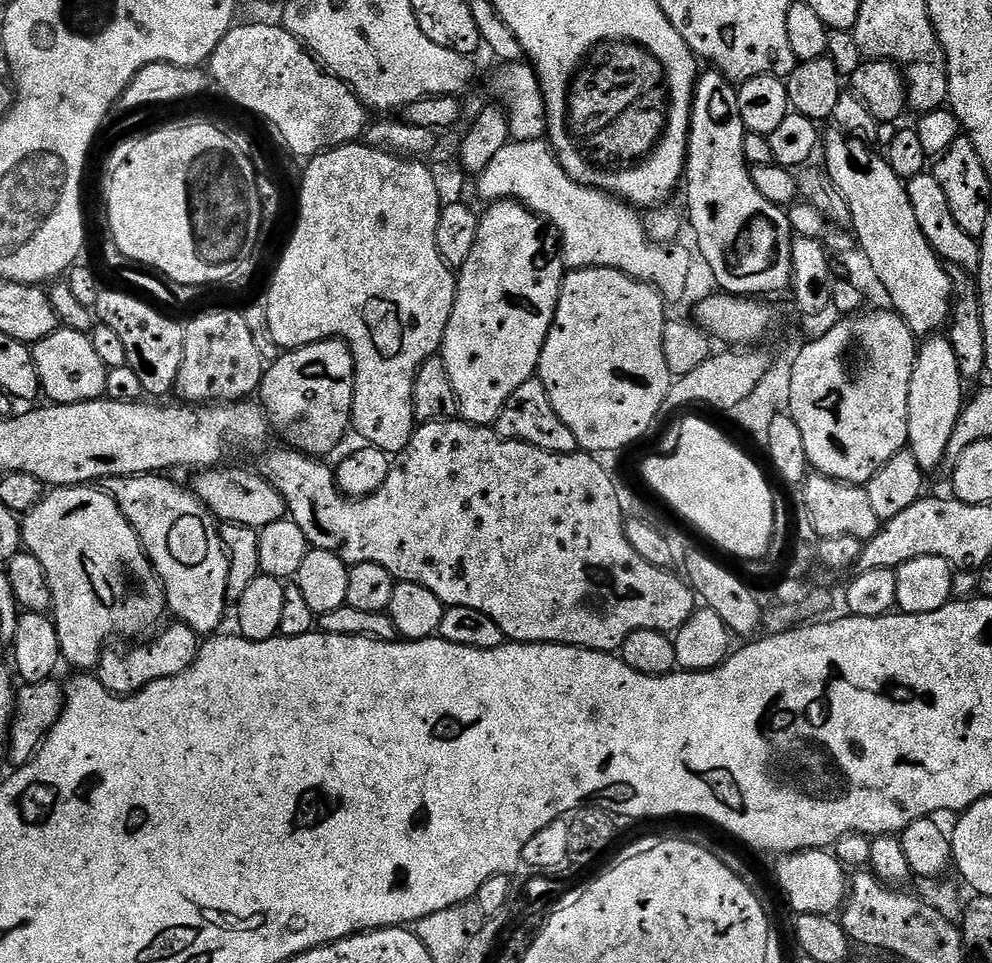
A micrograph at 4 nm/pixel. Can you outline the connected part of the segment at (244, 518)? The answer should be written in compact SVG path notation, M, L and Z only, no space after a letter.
M217 466L201 471L194 485L196 497L210 509L217 521L225 524L241 524L259 530L270 526L270 522L285 519L288 511L286 502L282 494L278 494L278 490L270 486L270 482L257 476L255 471L243 472L240 468L228 467Z

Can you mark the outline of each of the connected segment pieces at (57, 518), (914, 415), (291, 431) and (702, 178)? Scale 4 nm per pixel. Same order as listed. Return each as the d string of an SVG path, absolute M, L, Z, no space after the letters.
M103 487L52 488L34 510L23 513L20 529L23 547L42 562L46 579L50 581L50 615L56 622L60 654L65 665L73 664L76 670L95 669L115 636L152 638L161 631L164 616L169 615L164 584L157 576L134 526L126 522L126 514L122 514L118 502Z
M933 334L919 345L914 374L910 378L908 403L908 448L918 458L918 466L939 469L946 454L946 444L964 410L966 381L960 374L960 363L954 358L954 346L947 335Z
M323 340L310 346L285 351L267 365L264 380L260 383L259 403L268 416L269 425L289 440L297 451L313 458L326 458L350 432L352 399L354 398L354 358L342 340Z
M708 70L696 81L696 93L692 96L692 125L688 131L688 158L686 161L686 188L688 184L688 208L686 207L686 220L692 223L692 232L696 235L696 244L700 247L700 256L708 263L712 276L721 284L723 291L730 296L747 296L749 298L760 298L768 296L771 292L780 292L789 287L792 282L792 221L789 213L781 205L771 204L762 194L758 194L758 186L754 186L752 173L748 160L744 156L744 137L746 129L742 122L742 114L738 114L738 88L731 80L728 80L720 72Z

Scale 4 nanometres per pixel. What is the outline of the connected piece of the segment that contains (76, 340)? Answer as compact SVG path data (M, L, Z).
M61 326L54 334L38 341L32 348L32 357L36 363L43 395L48 395L53 405L77 404L99 400L104 396L108 368L94 351L91 335Z

